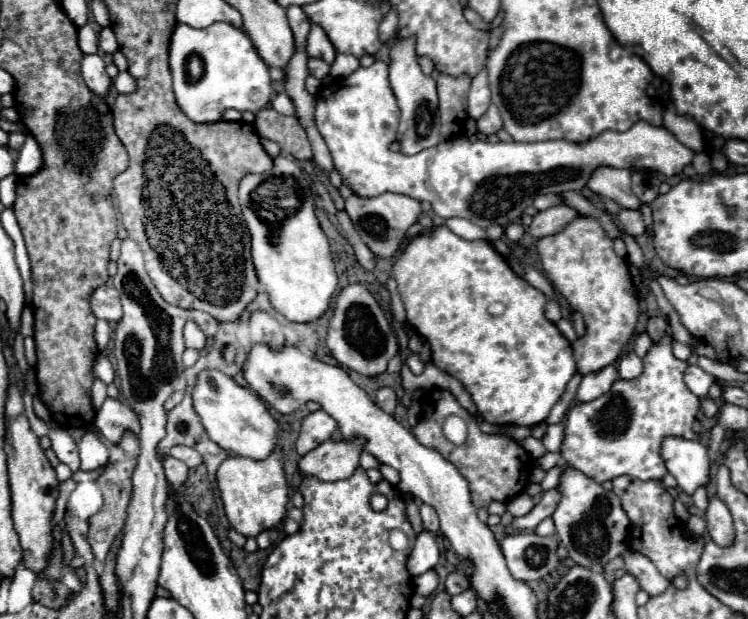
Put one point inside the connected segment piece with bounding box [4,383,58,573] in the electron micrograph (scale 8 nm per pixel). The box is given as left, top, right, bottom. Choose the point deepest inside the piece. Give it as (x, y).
(33, 482)

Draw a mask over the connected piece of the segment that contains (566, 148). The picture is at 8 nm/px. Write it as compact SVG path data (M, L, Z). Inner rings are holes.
M376 61L370 67L360 67L352 75L334 79L328 87L318 93L316 99L316 125L334 159L334 167L340 171L342 181L360 197L376 197L384 191L402 193L416 201L428 201L436 215L442 219L448 217L464 217L474 225L486 229L490 225L502 225L516 221L518 215L532 205L534 197L540 193L562 193L562 191L578 191L588 181L588 171L592 167L602 167L608 163L610 167L628 167L628 169L650 169L658 171L666 177L680 173L686 165L692 163L694 151L682 145L674 135L664 127L654 127L646 121L634 123L628 131L604 131L592 143L584 143L584 147L572 147L572 143L564 141L536 141L536 143L488 143L488 141L468 141L454 139L444 141L436 147L424 149L418 155L406 157L390 151L390 145L396 141L400 111L396 97L392 95L388 83L388 63Z

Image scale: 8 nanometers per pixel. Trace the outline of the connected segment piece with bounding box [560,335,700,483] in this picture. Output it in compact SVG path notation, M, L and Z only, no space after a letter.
M670 335L652 343L644 357L644 371L640 377L616 379L612 389L602 397L570 407L560 449L564 461L598 483L620 475L630 475L642 481L662 479L668 473L660 457L664 435L698 439L692 431L692 423L700 411L700 399L682 381L686 367L686 361L674 357Z

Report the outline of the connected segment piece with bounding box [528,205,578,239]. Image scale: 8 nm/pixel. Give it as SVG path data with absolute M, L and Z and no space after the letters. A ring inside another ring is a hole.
M566 205L550 207L550 209L546 209L546 211L540 211L540 213L534 217L534 221L532 221L528 233L530 233L534 239L544 237L544 235L552 235L552 233L560 231L560 229L562 229L568 221L572 221L576 215L578 215L578 213L576 213L574 209L570 209L570 207L566 207Z

